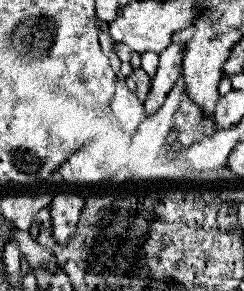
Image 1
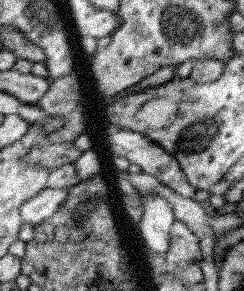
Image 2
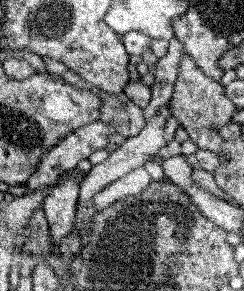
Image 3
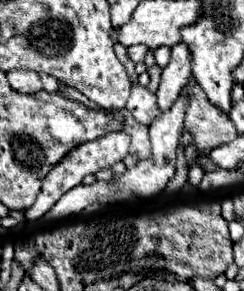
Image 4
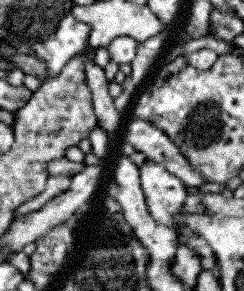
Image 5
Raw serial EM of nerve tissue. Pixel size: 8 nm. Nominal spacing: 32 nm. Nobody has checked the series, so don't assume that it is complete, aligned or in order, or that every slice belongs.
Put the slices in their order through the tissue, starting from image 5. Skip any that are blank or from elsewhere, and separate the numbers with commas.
5, 3, 2, 4, 1

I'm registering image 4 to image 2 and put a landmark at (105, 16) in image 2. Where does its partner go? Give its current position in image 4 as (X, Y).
(123, 26)

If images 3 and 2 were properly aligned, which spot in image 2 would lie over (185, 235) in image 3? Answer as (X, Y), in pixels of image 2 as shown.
(78, 231)

